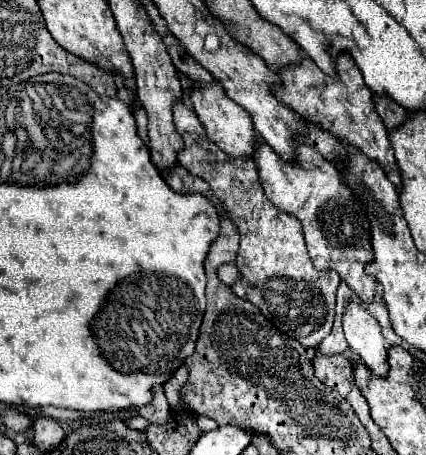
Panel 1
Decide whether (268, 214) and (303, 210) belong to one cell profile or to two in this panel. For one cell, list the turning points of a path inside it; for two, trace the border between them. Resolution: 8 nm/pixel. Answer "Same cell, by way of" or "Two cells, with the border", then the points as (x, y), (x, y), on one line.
Two cells, with the border (258, 176), (260, 184), (262, 184), (262, 188), (270, 202), (274, 203), (274, 206), (281, 208), (284, 212), (294, 215), (302, 223), (307, 250)

